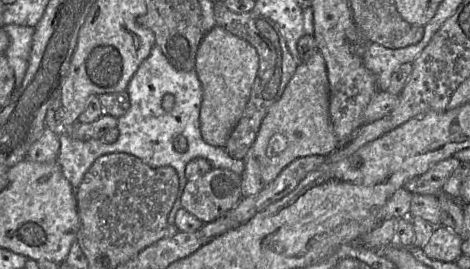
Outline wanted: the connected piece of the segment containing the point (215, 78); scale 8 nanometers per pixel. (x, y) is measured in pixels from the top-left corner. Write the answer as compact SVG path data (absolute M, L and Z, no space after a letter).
M217 25L204 35L197 50L195 71L202 87L199 123L206 143L225 147L248 102L258 67L258 53L246 40Z

